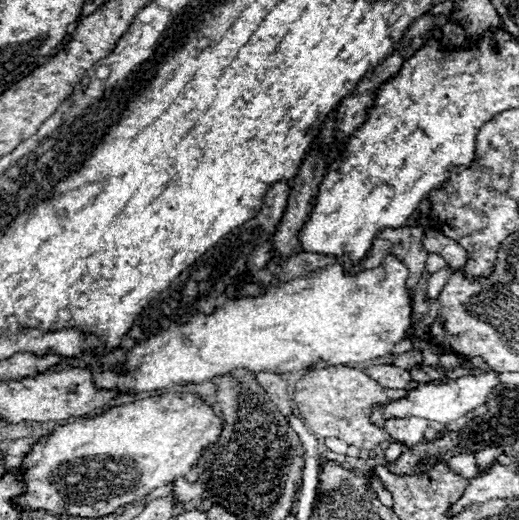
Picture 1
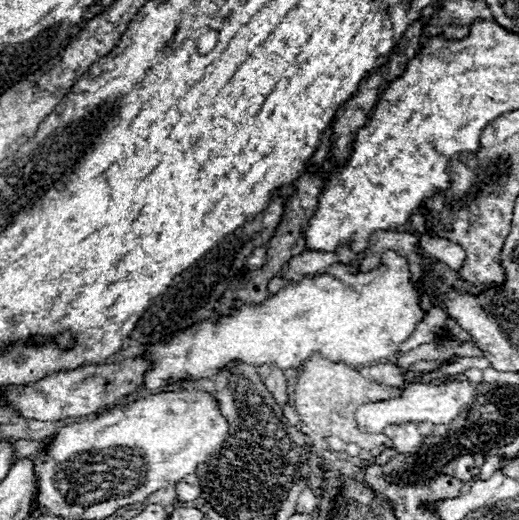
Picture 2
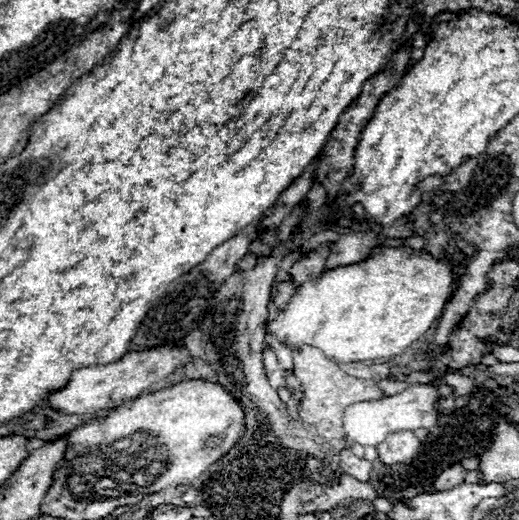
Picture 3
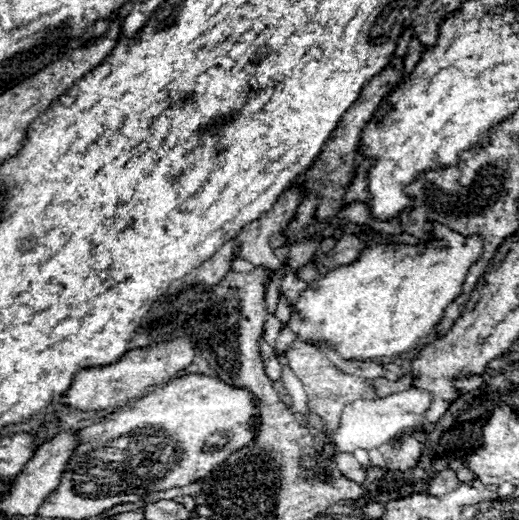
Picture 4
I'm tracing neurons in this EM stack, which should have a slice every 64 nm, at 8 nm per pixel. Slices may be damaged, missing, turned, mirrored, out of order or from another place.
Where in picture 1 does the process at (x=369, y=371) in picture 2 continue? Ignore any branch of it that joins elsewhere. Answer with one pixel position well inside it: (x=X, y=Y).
(x=388, y=376)

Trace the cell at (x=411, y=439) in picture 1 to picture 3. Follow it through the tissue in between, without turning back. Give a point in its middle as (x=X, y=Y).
(x=402, y=446)

